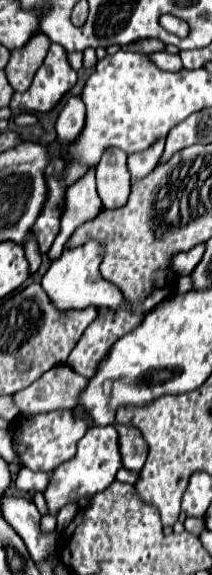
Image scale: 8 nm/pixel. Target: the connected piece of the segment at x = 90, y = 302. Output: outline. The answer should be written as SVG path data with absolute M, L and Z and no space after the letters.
M89 241L77 249L65 249L63 255L51 263L41 285L47 291L55 309L59 309L59 311L87 309L87 307L99 309L99 307L119 307L125 303L121 291L101 277L101 273L99 273L101 255L103 255L101 245L97 241Z

